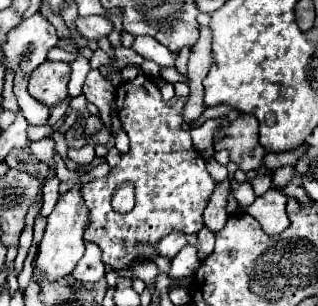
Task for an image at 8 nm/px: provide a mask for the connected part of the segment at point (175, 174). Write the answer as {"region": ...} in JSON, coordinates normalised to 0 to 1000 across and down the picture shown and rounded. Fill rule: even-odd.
{"region":[[[456,242],[368,281],[374,392],[406,444],[406,490],[381,503],[381,529],[349,549],[330,582],[286,588],[255,614],[261,660],[280,680],[267,784],[305,797],[324,817],[318,850],[362,882],[418,876],[456,850],[487,850],[500,837],[500,784],[538,752],[607,765],[638,745],[638,686],[676,614],[676,588],[651,562],[645,523],[601,471],[575,386],[582,340],[588,320],[563,314],[519,333],[487,268]],[[399,588],[425,595],[425,680],[399,699],[368,699],[349,680],[349,641],[368,608]],[[443,791],[462,791],[481,810],[469,837],[450,837],[437,817]]]}

